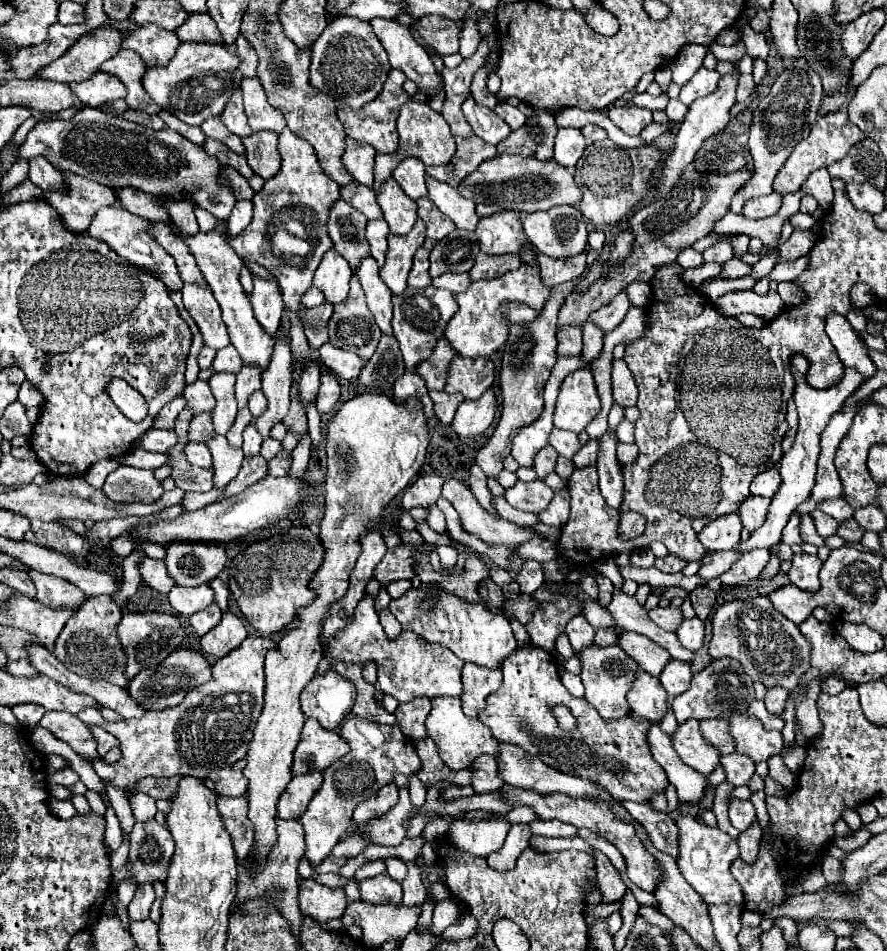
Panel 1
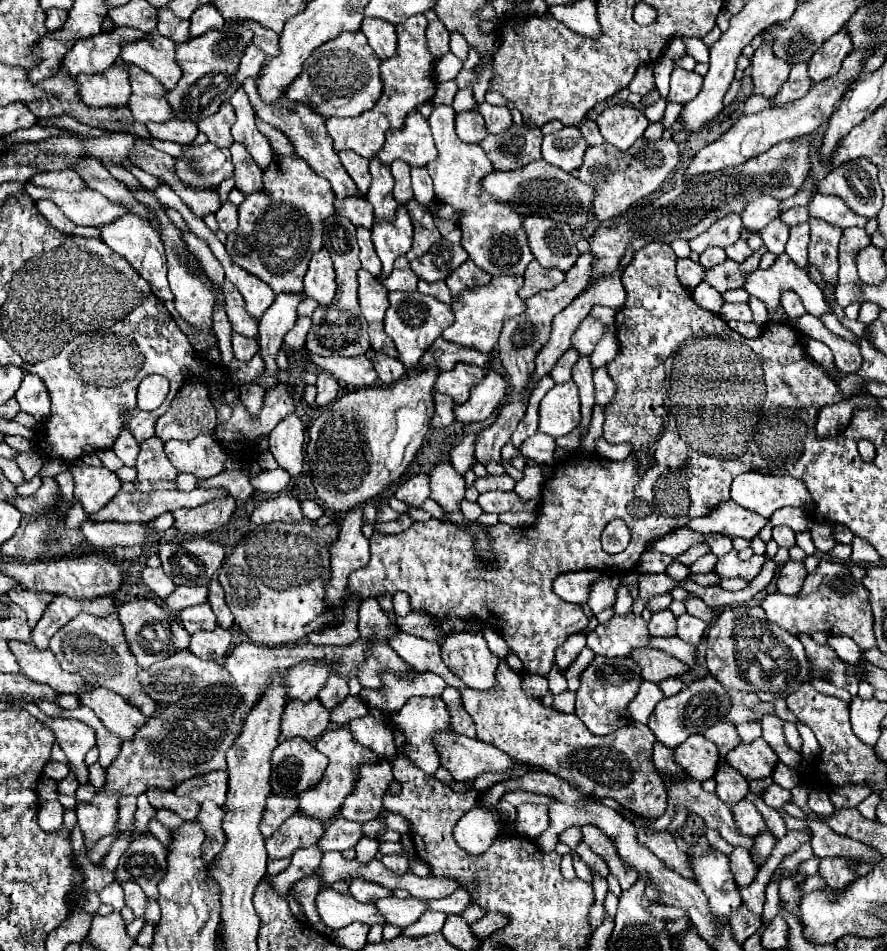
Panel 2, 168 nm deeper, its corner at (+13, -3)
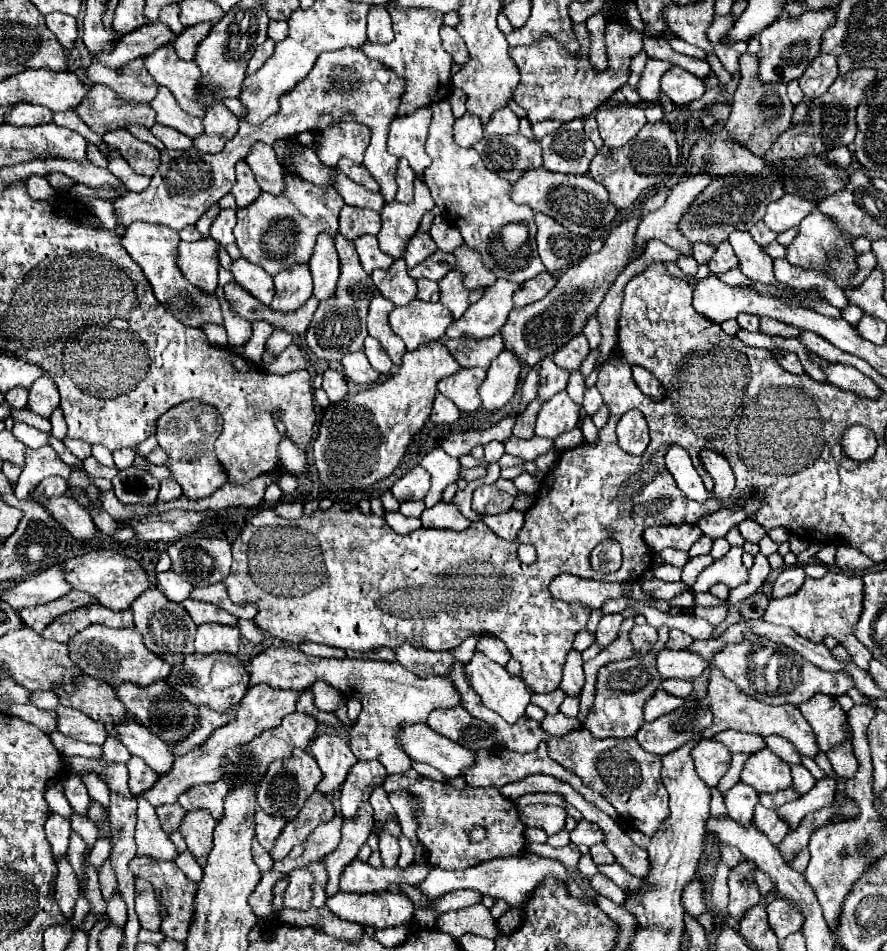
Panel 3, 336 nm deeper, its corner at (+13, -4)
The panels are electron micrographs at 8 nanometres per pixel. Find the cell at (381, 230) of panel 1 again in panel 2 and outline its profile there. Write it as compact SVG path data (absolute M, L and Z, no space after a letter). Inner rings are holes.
M360 227L356 231L356 237L358 237L358 245L360 245L360 263L362 263L362 269L366 269L374 277L378 277L382 273L382 263L380 263L376 251L374 251L374 245L372 245L372 239L370 239L370 229Z

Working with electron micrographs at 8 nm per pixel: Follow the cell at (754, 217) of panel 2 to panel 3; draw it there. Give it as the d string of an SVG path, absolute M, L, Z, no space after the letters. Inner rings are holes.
M784 194L780 200L774 200L768 204L762 222L774 232L784 232L792 226L798 226L800 220L814 206L816 206L816 202L812 202L812 200L806 200L796 194Z

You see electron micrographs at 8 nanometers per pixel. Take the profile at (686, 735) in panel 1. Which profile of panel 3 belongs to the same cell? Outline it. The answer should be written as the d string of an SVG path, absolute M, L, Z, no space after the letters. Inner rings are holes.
M698 740L692 748L692 760L696 774L708 784L716 786L718 780L726 774L730 764L730 750L716 740Z

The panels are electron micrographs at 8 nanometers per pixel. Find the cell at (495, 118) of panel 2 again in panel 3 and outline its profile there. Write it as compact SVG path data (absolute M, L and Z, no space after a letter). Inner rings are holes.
M508 106L496 110L490 116L488 124L484 126L486 136L492 136L492 134L506 136L506 134L516 134L516 132L518 132L518 116Z

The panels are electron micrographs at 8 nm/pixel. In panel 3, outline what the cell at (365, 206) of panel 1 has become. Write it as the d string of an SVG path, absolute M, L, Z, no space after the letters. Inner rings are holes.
M344 206L340 212L340 234L348 240L354 240L362 234L378 234L380 214L374 210Z

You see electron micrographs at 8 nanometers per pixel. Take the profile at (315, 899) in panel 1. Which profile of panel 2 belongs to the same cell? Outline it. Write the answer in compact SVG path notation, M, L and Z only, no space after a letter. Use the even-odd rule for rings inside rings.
M334 889L320 891L316 895L316 907L322 921L332 929L346 927L354 921L366 923L370 927L384 925L384 915L380 915L374 903L360 903L350 893L340 893Z

